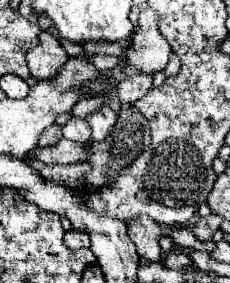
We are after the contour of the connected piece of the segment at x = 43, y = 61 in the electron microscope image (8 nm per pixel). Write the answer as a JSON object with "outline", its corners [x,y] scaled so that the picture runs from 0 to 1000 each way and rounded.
{"outline":[[[183,117],[174,159],[130,173],[113,194],[122,237],[157,279],[235,272],[287,208],[296,208],[287,173],[209,117]]]}

